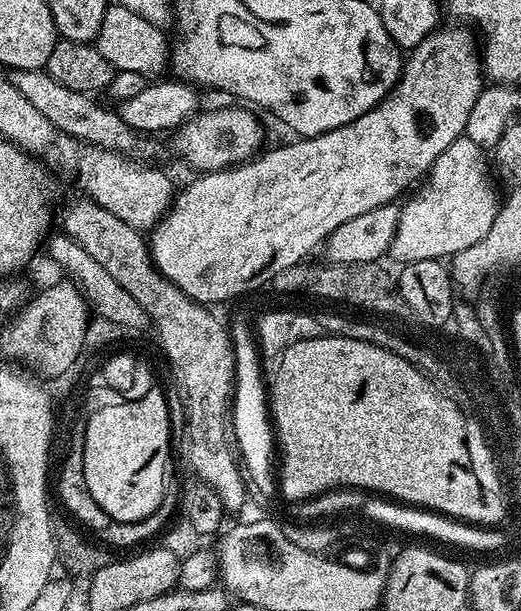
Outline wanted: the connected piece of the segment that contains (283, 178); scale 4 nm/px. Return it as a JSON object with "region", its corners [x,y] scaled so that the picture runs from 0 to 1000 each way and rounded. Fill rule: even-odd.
{"region":[[[894,41],[871,43],[879,44],[843,43],[818,57],[814,67],[806,67],[806,74],[793,77],[785,88],[777,92],[772,105],[772,123],[766,126],[764,137],[760,137],[754,149],[739,155],[712,182],[683,191],[683,198],[637,211],[620,221],[572,224],[562,229],[566,234],[549,234],[543,241],[522,242],[520,247],[505,245],[488,259],[457,268],[455,273],[432,273],[426,280],[397,280],[372,290],[380,293],[369,295],[351,313],[347,308],[336,318],[334,329],[326,334],[326,342],[319,347],[317,355],[286,380],[288,417],[307,448],[342,468],[361,486],[390,499],[411,499],[407,496],[426,496],[432,489],[449,489],[455,483],[472,483],[478,476],[507,468],[509,463],[512,468],[532,448],[543,447],[545,440],[593,426],[597,422],[595,416],[616,398],[620,403],[631,393],[637,380],[653,368],[660,368],[660,362],[676,362],[676,355],[691,355],[691,349],[706,349],[729,336],[758,331],[766,324],[762,319],[785,300],[797,298],[795,301],[800,301],[820,285],[837,260],[845,257],[845,250],[868,237],[877,226],[893,223],[898,185],[906,185],[906,172],[914,172],[921,152],[929,147],[929,118],[921,83],[914,70],[910,77],[910,64],[902,59],[904,46]]]}

